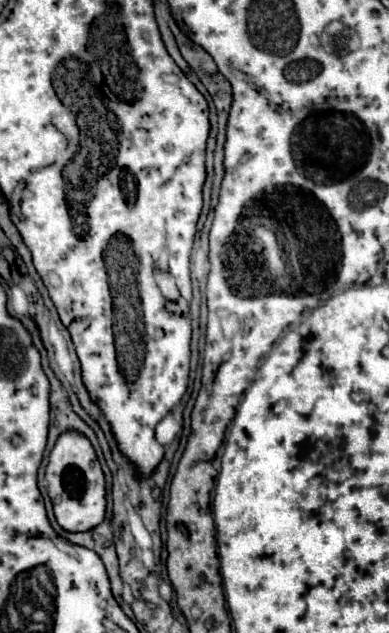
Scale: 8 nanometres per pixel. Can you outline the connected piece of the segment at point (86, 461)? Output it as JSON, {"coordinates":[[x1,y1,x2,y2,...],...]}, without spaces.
{"coordinates":[[76,431,62,433,50,453,46,479,50,483,48,495,54,505,58,525,68,533,84,533,98,527,106,511,106,485,104,473,96,459,96,453,86,437]]}

